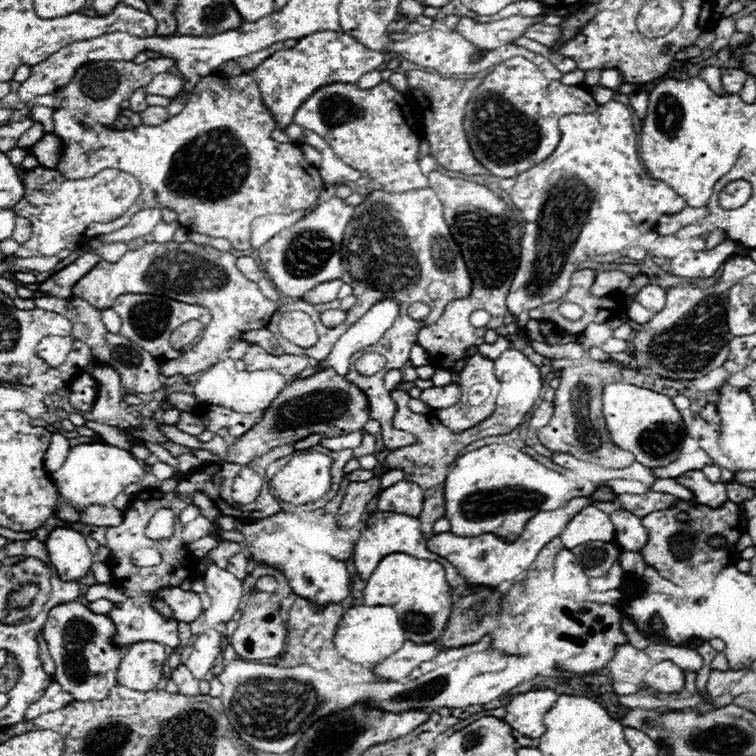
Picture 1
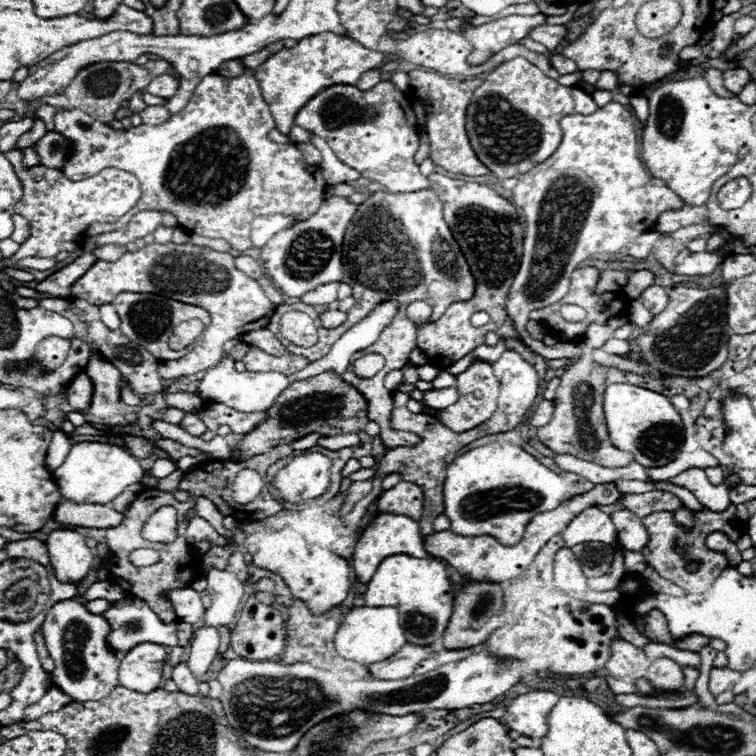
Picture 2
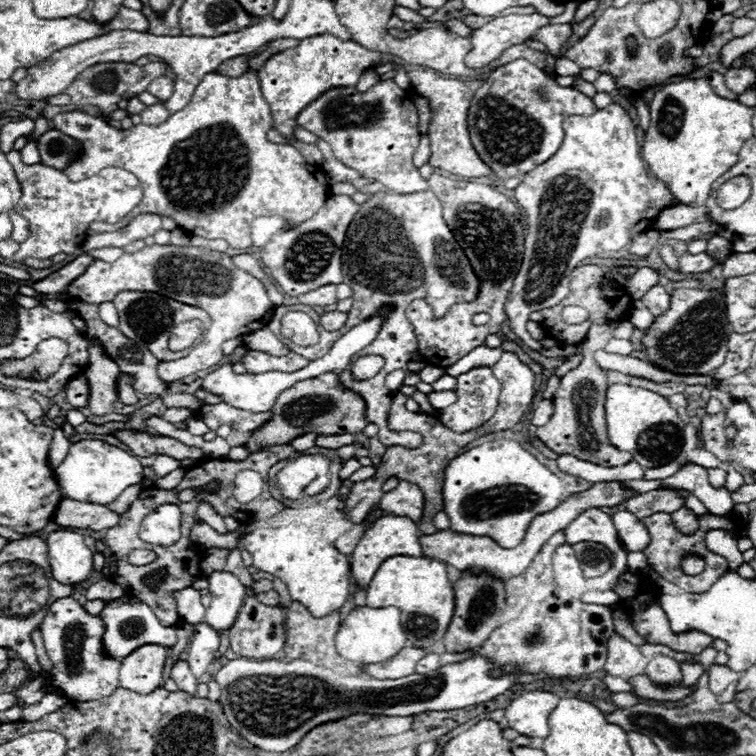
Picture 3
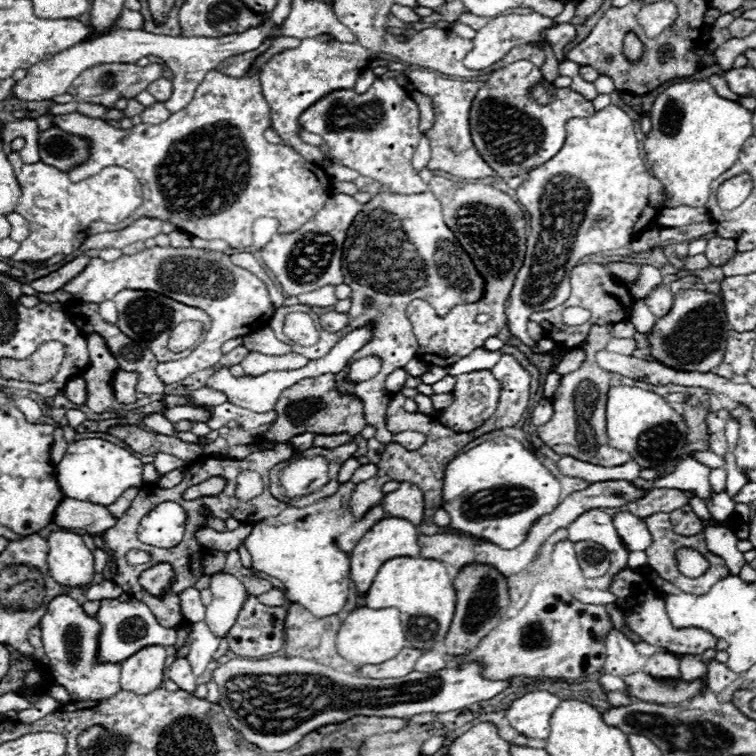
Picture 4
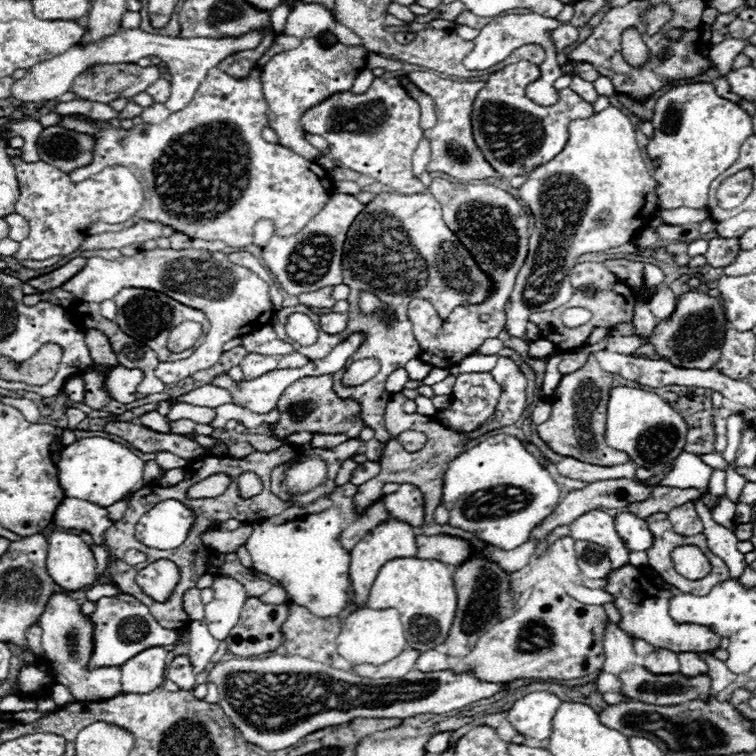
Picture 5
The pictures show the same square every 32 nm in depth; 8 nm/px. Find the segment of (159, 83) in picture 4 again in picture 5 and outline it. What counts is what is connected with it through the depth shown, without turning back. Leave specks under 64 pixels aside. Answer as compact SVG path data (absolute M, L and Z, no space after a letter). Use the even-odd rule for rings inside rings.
M160 78L160 80L156 80L152 86L148 86L148 90L146 90L152 98L154 98L154 102L166 102L168 100L168 96L170 96L170 82L168 80L164 80L164 78Z

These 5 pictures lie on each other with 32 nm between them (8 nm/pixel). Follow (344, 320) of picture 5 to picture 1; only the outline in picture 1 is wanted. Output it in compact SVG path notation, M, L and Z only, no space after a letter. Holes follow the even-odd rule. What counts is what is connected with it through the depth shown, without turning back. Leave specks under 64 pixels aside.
M326 310L320 314L320 320L324 326L338 326L340 322L344 322L346 312L344 310Z

